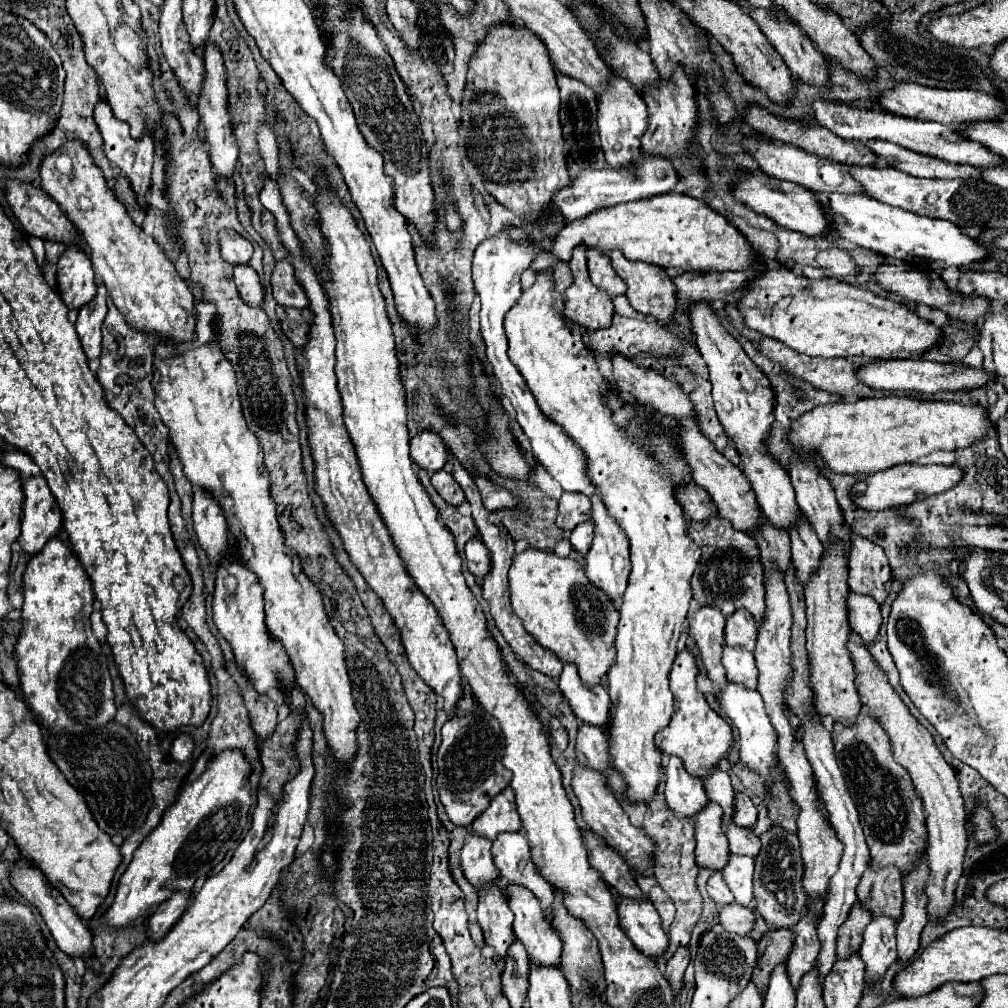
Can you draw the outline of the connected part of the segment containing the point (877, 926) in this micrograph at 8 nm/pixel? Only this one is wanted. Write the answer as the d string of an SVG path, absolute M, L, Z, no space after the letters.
M873 916L867 928L863 930L861 958L865 962L867 984L883 976L887 966L897 960L895 930L897 930L897 920L893 920L891 916Z

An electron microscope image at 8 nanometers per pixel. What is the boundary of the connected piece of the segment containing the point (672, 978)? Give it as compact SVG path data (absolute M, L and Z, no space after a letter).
M679 948L673 958L667 962L667 968L665 968L665 978L669 980L671 984L671 990L673 990L673 996L677 996L677 992L683 988L683 974L687 970L687 964L689 964L689 952L687 948Z

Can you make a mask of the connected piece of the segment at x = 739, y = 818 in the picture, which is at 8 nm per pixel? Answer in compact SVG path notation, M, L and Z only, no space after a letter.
M737 792L735 794L735 816L733 822L745 828L751 828L757 820L757 808L753 806L751 798L745 792Z

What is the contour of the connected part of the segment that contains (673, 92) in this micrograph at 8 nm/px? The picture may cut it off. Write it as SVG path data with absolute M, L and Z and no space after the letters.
M677 66L673 70L669 80L663 80L659 76L651 86L645 88L643 100L645 100L647 112L649 112L649 126L641 138L641 150L643 152L659 154L665 158L685 152L685 146L693 136L691 132L693 132L695 120L697 120L697 106L695 106L693 96L695 96L693 84L681 66Z

